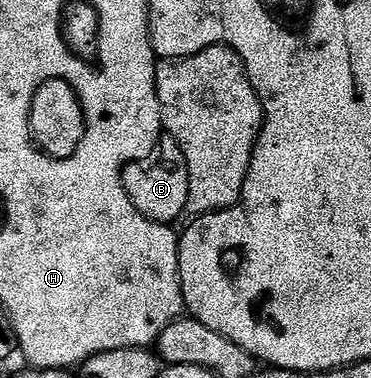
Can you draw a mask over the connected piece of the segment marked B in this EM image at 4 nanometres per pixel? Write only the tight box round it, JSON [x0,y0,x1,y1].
[122,133,189,225]

